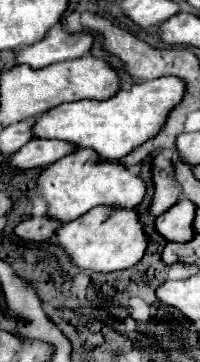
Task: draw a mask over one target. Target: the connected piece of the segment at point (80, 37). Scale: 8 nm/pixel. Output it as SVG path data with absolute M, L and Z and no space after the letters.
M56 24L54 28L48 30L44 40L40 40L28 48L22 48L18 52L16 60L20 64L28 64L32 68L44 68L54 62L82 58L84 54L88 54L92 50L92 42L94 42L94 34L90 34L90 32L70 34L60 24Z

